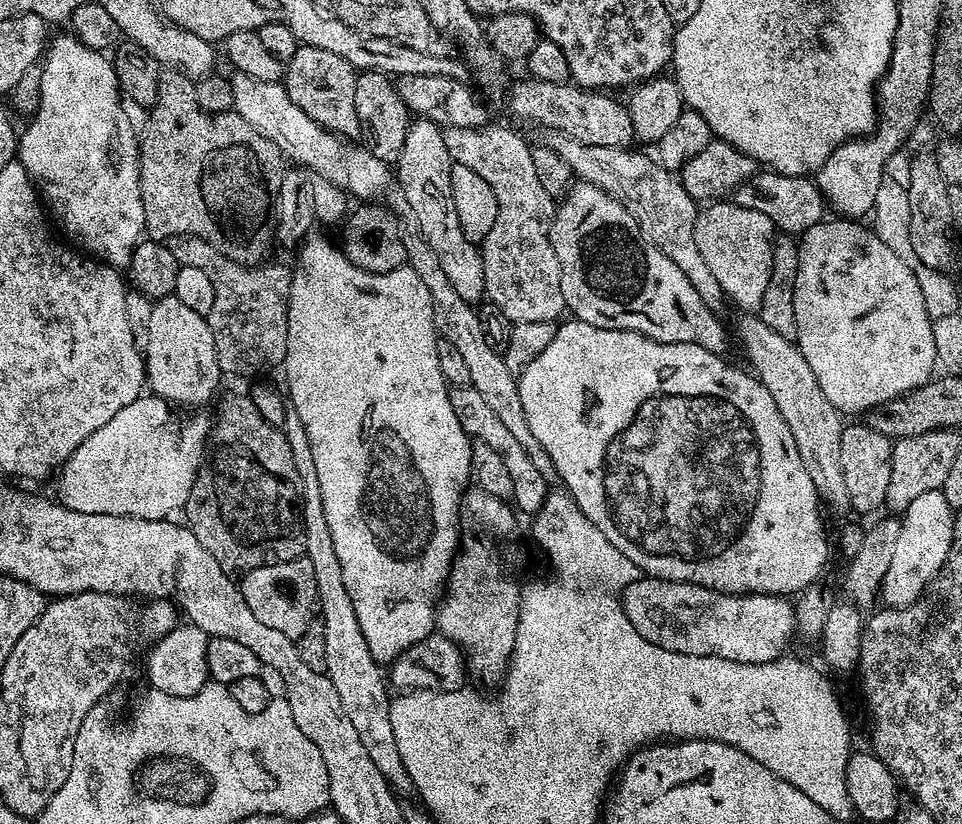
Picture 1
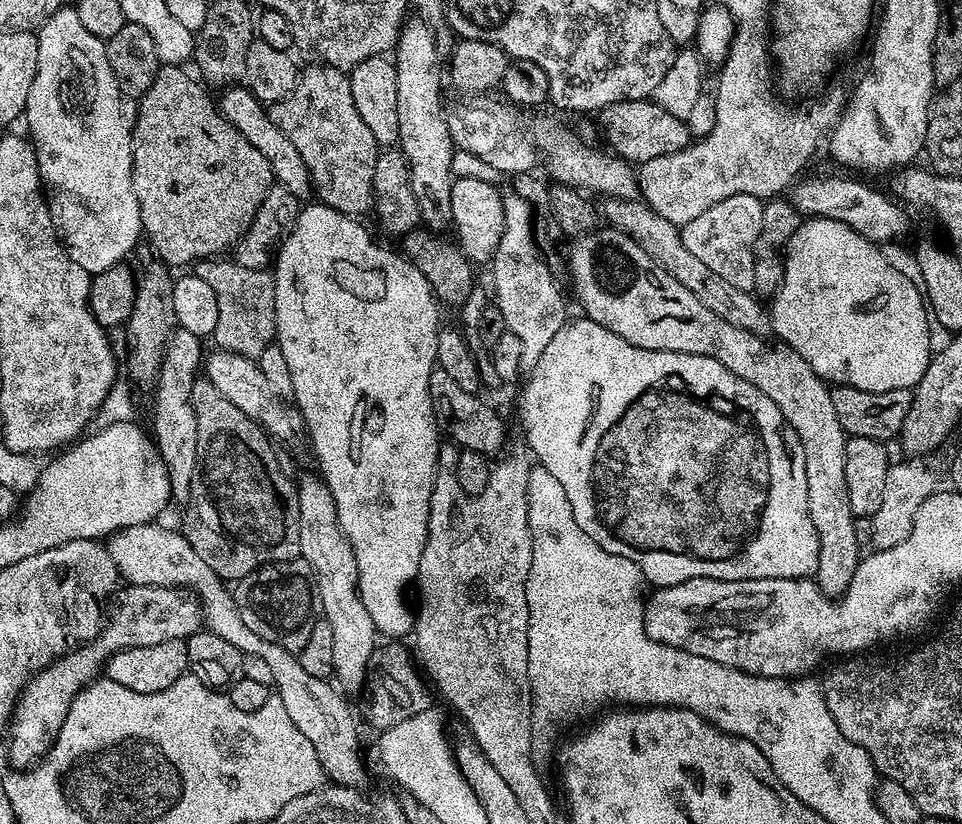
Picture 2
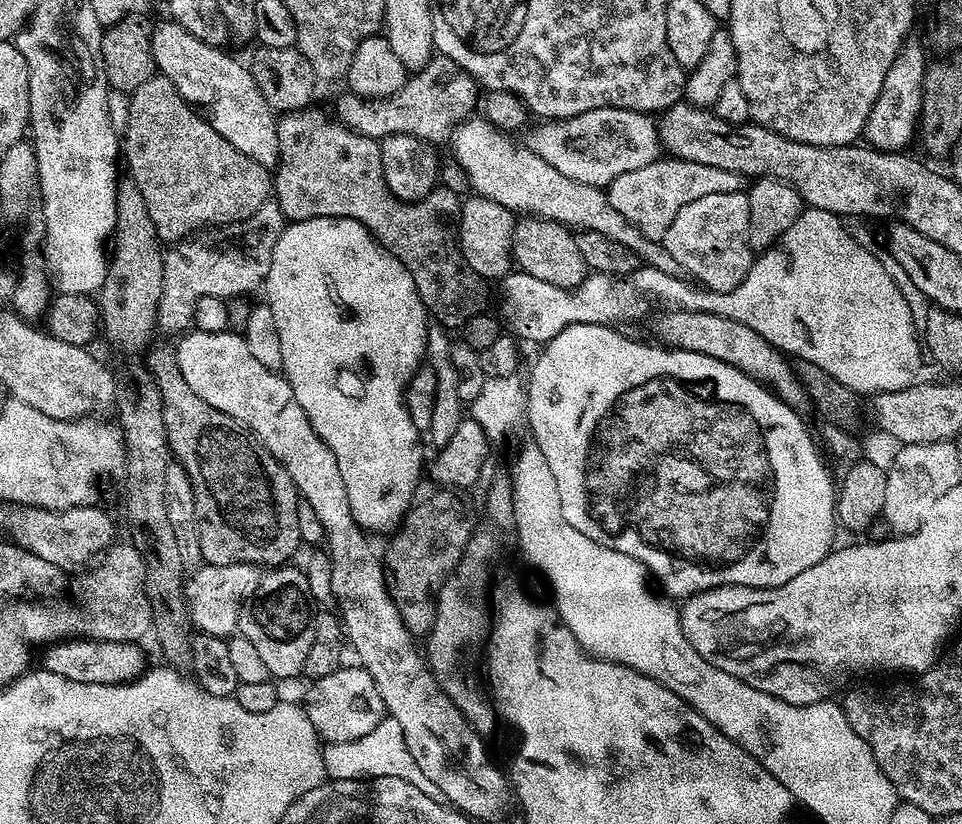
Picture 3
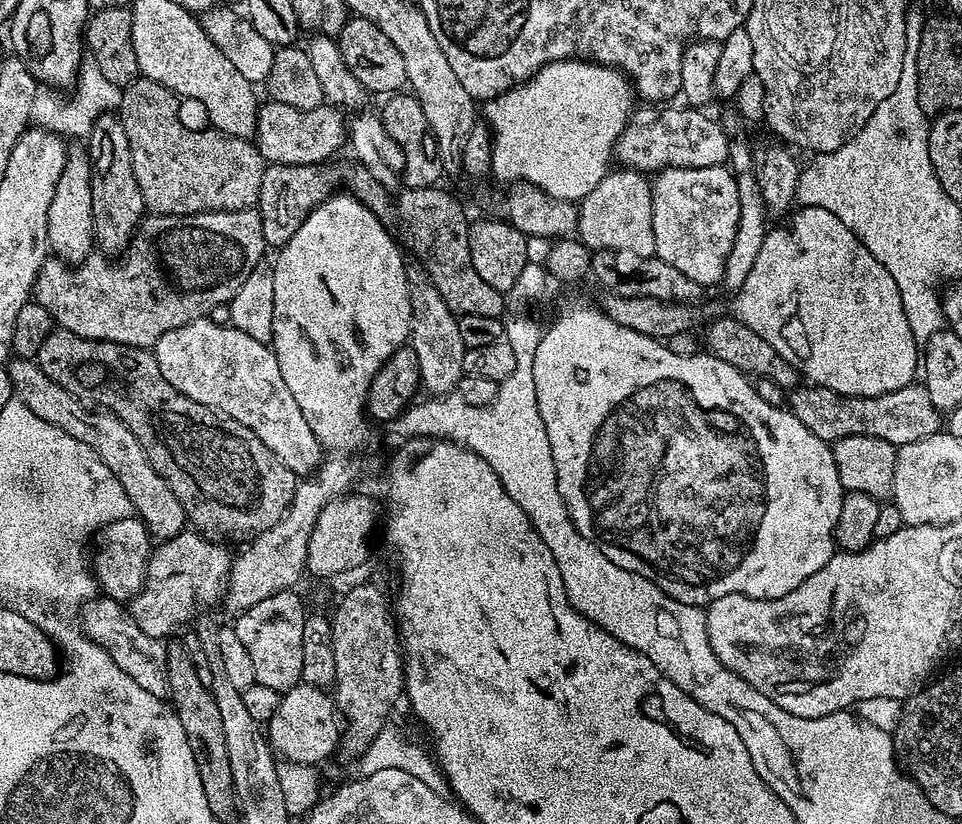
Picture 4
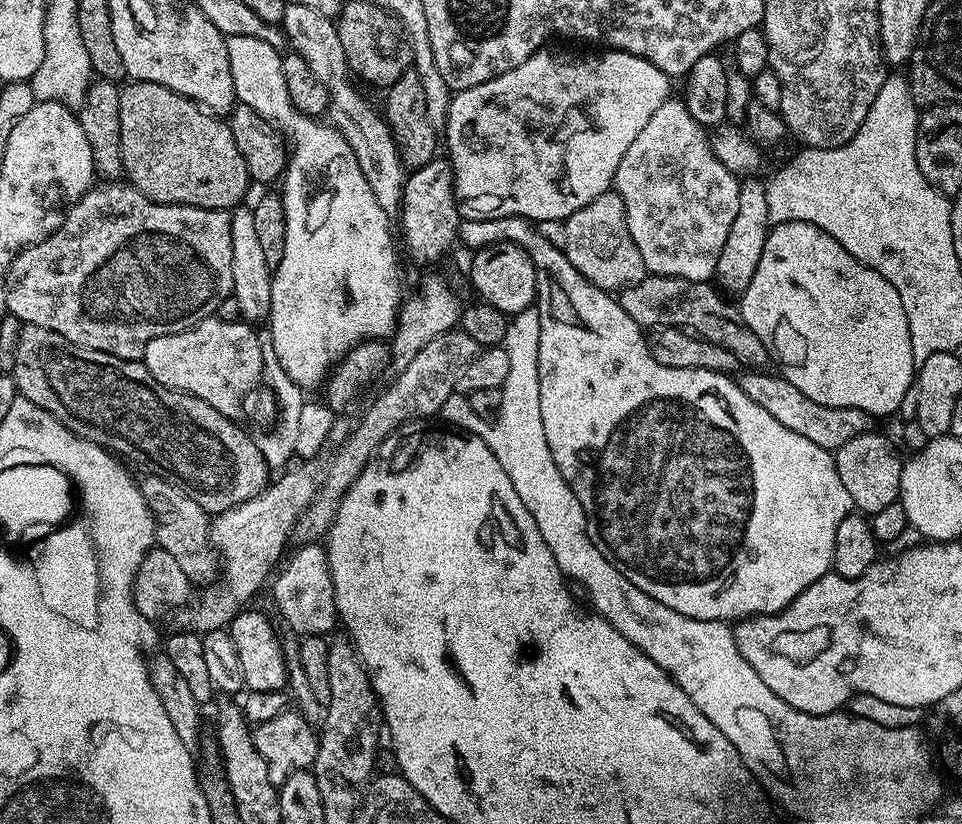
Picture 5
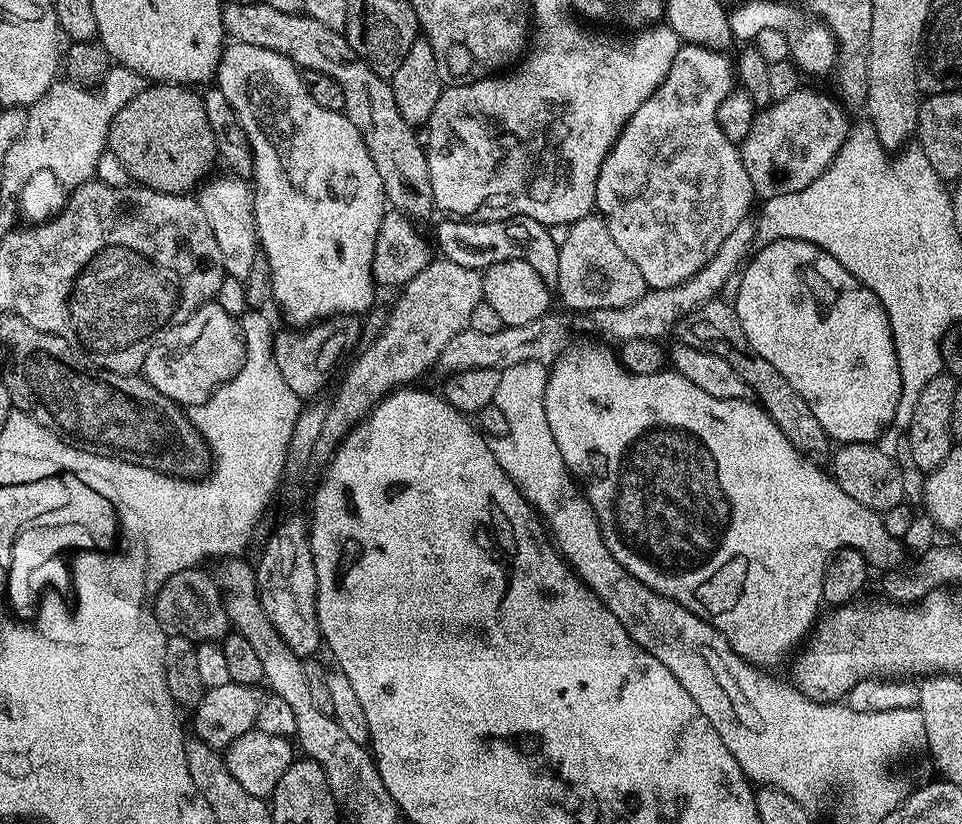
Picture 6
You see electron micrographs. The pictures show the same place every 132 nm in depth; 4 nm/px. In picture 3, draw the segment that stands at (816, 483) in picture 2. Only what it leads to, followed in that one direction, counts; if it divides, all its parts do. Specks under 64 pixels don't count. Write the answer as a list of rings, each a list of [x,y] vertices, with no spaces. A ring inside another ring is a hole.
[[[672,310],[666,315],[669,316],[662,317],[656,324],[656,332],[665,340],[661,340],[665,345],[679,346],[686,352],[697,352],[698,354],[706,354],[710,358],[718,358],[722,362],[742,370],[747,376],[752,376],[755,380],[763,382],[779,396],[782,402],[786,402],[794,409],[803,409],[802,406],[809,403],[808,396],[804,393],[804,387],[800,385],[800,379],[796,377],[793,361],[785,356],[784,353],[779,352],[773,344],[766,342],[766,338],[762,338],[762,334],[756,334],[754,330],[750,330],[750,326],[742,326],[742,322],[734,322],[730,318],[722,318],[705,312]]]

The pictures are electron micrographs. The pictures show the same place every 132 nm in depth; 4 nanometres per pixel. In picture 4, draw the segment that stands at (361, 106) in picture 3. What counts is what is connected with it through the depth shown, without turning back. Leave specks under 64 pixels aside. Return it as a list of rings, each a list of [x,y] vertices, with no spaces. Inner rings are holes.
[[[274,99],[267,103],[261,103],[256,113],[254,143],[268,164],[323,164],[331,161],[343,144],[345,147],[346,116],[341,109],[327,102],[314,110],[298,110]]]

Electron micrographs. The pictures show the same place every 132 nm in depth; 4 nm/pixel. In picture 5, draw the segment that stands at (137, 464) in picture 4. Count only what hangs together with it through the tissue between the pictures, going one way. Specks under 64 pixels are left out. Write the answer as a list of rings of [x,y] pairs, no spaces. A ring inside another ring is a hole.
[[[160,474],[151,475],[145,480],[141,479],[139,486],[151,504],[156,518],[156,544],[162,550],[166,550],[166,554],[171,554],[177,560],[178,567],[184,571],[186,578],[191,580],[193,585],[211,585],[218,576],[218,568],[216,572],[218,552],[212,547],[208,529],[210,513],[202,510],[202,506],[198,506],[198,502],[194,502],[194,498],[187,496],[171,480]]]

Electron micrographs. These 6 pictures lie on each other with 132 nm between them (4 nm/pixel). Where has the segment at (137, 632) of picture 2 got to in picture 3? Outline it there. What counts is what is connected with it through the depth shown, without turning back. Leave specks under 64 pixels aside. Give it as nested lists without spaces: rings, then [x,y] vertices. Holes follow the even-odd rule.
[[[205,564],[199,565],[194,576],[187,577],[184,600],[188,603],[188,618],[193,629],[206,636],[231,637],[240,623],[240,611],[255,596],[261,569],[255,564]]]

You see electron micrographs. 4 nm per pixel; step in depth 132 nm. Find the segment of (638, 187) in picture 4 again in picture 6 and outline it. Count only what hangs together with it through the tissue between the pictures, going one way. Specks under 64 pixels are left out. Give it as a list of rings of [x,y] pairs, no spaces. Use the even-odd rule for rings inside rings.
[[[589,214],[583,216],[580,220],[576,220],[567,229],[568,232],[559,241],[558,247],[558,278],[554,285],[555,295],[568,308],[573,308],[576,312],[592,312],[591,314],[599,314],[602,310],[610,310],[618,306],[630,306],[630,302],[634,302],[638,298],[642,298],[642,294],[646,291],[646,285],[642,274],[638,271],[638,266],[634,266],[634,262],[630,262],[630,258],[626,258],[626,254],[622,254],[622,250],[618,250],[618,242],[614,242],[614,238],[610,238],[610,230],[603,216],[599,214]]]

